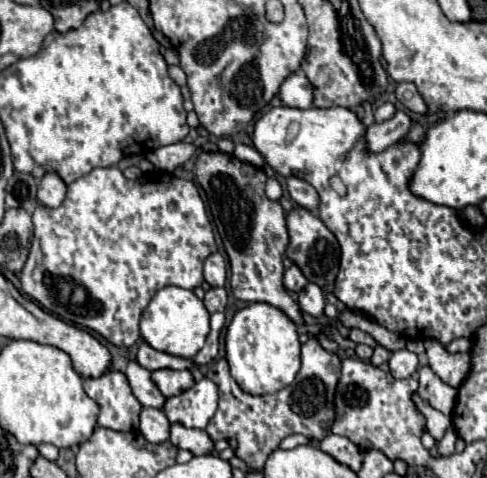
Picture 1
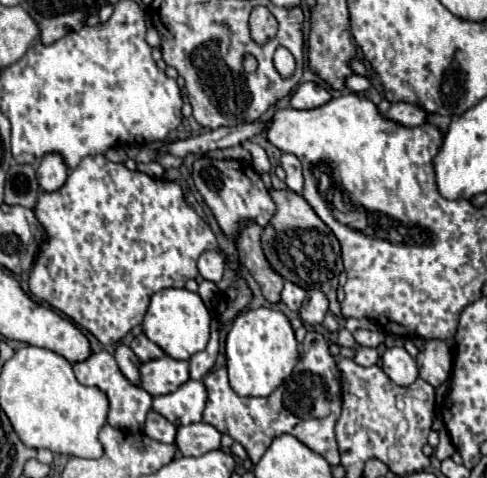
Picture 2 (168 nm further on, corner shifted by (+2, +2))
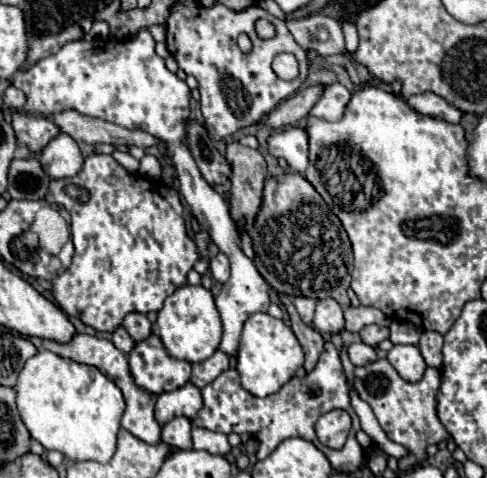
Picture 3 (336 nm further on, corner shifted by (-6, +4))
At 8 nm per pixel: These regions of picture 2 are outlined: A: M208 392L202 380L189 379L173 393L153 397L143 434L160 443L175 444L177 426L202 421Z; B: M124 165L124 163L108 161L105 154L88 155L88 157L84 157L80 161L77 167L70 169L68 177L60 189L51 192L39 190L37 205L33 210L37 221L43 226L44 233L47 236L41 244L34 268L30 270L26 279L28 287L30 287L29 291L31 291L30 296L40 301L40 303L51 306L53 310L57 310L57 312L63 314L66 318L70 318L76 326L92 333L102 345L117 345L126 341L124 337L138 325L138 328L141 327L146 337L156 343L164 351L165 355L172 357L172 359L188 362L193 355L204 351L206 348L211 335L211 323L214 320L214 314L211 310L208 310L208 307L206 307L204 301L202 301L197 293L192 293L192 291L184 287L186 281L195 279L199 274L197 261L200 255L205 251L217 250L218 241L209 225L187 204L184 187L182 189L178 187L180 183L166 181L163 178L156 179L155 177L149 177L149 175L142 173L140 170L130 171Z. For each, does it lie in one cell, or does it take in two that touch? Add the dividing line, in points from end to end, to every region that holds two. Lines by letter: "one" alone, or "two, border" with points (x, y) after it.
A: two, border (152, 410), (155, 410), (176, 426)
B: two, border (183, 288), (161, 288), (149, 300), (147, 309), (143, 314), (141, 327)

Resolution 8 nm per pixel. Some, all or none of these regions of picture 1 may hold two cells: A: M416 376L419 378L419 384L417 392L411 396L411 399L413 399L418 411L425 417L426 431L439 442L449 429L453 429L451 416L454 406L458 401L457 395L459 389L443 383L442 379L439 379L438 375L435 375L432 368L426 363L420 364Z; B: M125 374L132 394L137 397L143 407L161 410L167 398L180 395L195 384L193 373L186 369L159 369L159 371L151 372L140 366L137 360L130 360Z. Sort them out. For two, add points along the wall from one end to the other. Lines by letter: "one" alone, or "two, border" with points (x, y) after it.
A: two, border (416, 393), (430, 406), (450, 416)
B: two, border (151, 372), (151, 380), (166, 398)

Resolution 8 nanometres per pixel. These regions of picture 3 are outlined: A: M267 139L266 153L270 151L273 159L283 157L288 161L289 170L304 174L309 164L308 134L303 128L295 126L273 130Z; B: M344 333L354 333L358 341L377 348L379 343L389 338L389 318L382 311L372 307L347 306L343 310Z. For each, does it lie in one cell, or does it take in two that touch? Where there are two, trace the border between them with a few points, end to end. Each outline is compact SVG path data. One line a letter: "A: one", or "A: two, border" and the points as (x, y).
A: one
B: two, border (388, 326), (381, 323), (366, 324), (357, 335)

